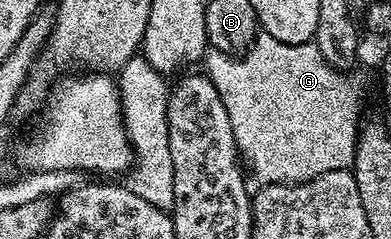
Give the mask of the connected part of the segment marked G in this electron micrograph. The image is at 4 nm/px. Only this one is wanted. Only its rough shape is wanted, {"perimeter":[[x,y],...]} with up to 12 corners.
{"perimeter":[[260,31],[229,61],[261,186],[351,170],[360,89],[315,43]]}

